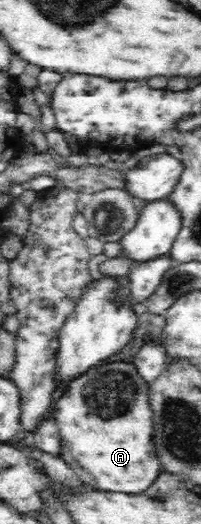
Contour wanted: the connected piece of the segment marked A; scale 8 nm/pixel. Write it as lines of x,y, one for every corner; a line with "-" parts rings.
110,362
91,368
76,380
56,400
54,420
62,438
61,460
80,476
88,486
102,492
139,495
147,491
163,473
154,443
154,423
149,405
149,384
142,380
133,363

